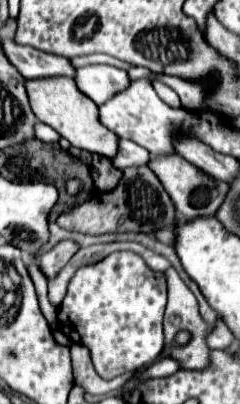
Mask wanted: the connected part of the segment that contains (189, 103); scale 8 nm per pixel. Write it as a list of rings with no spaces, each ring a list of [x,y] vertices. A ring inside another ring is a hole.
[[[160,76],[160,80],[164,84],[168,84],[178,96],[180,96],[180,102],[186,110],[194,110],[194,108],[200,108],[200,92],[206,92],[202,88],[200,82],[186,82],[182,78],[174,78],[174,76]]]

